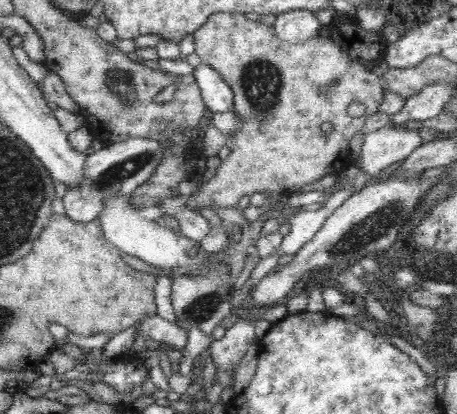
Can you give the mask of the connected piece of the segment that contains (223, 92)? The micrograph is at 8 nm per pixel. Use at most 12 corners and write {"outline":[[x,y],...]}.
{"outline":[[200,62],[192,74],[210,114],[232,111],[234,93]]}

